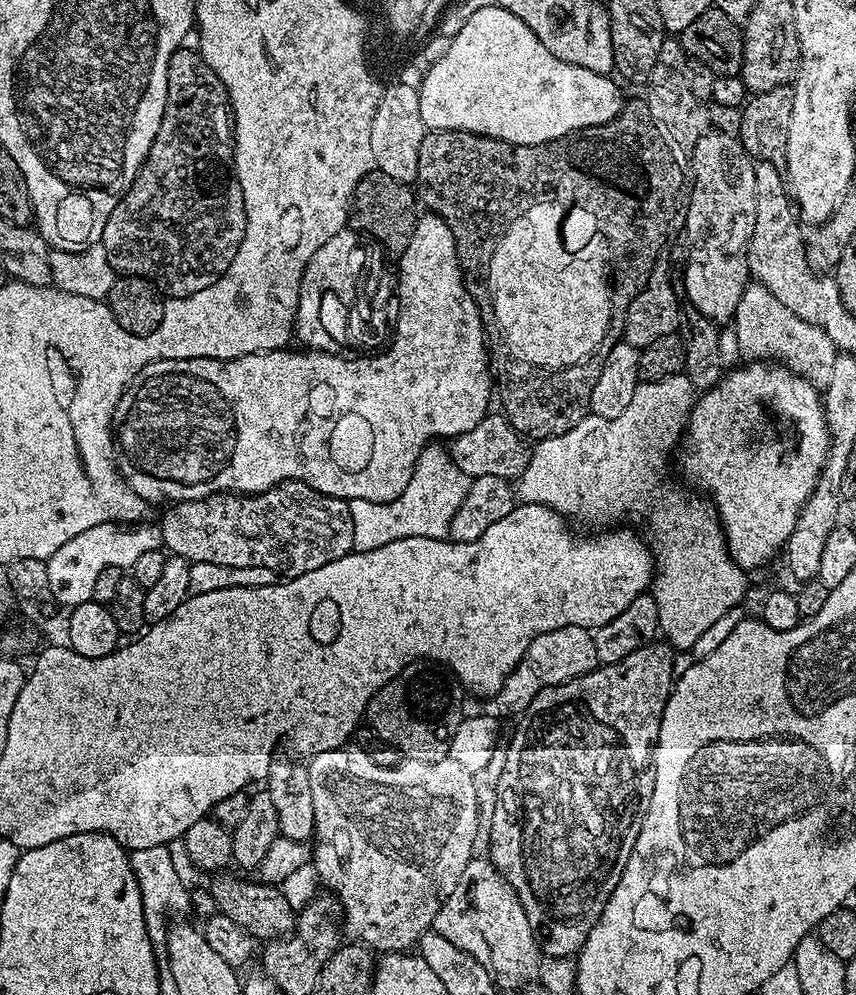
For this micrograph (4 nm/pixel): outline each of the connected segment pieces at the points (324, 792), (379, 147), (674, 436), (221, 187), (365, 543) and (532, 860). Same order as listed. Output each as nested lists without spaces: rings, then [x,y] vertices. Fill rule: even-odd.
[[[345,746],[326,750],[322,754],[311,757],[306,764],[310,778],[310,794],[314,801],[314,847],[312,850],[312,864],[325,884],[327,891],[340,902],[342,909],[342,932],[349,941],[367,944],[369,948],[380,954],[390,952],[406,952],[413,946],[419,945],[420,937],[433,927],[435,916],[442,909],[446,898],[454,894],[454,886],[458,886],[458,878],[462,878],[462,870],[474,858],[472,852],[476,848],[476,836],[480,831],[480,805],[482,797],[476,793],[477,777],[467,772],[458,762],[452,759],[442,762],[418,762],[405,759],[398,768],[383,768],[374,763],[374,758],[366,754],[366,750],[355,746]]]
[[[398,82],[384,97],[375,127],[371,128],[370,150],[374,150],[374,165],[382,174],[398,178],[398,182],[411,185],[418,174],[418,150],[422,146],[425,126],[420,109],[420,93],[405,82]]]
[[[683,375],[672,376],[668,380],[649,380],[643,386],[637,386],[634,390],[634,398],[630,398],[630,406],[626,406],[626,411],[618,414],[618,418],[607,420],[601,416],[589,414],[584,420],[578,420],[577,425],[572,430],[567,430],[561,436],[550,437],[546,442],[539,445],[540,452],[533,451],[528,458],[526,470],[515,481],[514,491],[523,503],[541,504],[547,508],[553,508],[565,518],[573,521],[585,520],[588,524],[608,524],[611,520],[624,520],[631,512],[652,512],[648,516],[647,531],[660,532],[660,552],[725,552],[728,548],[728,540],[724,536],[724,527],[720,525],[720,517],[716,515],[715,507],[703,504],[700,500],[688,500],[684,504],[684,513],[680,516],[680,500],[676,496],[656,496],[656,491],[660,488],[660,483],[664,480],[664,463],[668,460],[668,455],[676,448],[676,443],[681,443],[688,427],[688,421],[692,414],[694,403],[694,389],[689,380]]]
[[[177,48],[172,53],[168,63],[168,89],[166,90],[166,110],[162,114],[162,126],[158,126],[158,134],[134,178],[134,182],[121,196],[118,206],[106,218],[106,230],[102,245],[106,250],[110,266],[116,274],[122,276],[137,276],[150,281],[157,290],[168,298],[177,296],[189,296],[198,290],[206,290],[216,279],[228,269],[228,263],[234,258],[242,238],[246,234],[246,210],[242,198],[242,186],[236,177],[236,157],[234,155],[234,124],[230,119],[230,105],[228,103],[228,91],[222,86],[218,74],[210,70],[210,66],[204,61],[199,52],[191,52]]]
[[[433,442],[422,450],[406,490],[397,492],[390,502],[379,504],[369,500],[353,500],[349,503],[350,522],[354,526],[352,546],[355,551],[378,550],[378,546],[386,546],[386,542],[398,542],[398,538],[442,540],[448,536],[454,514],[458,514],[458,506],[462,506],[462,498],[466,498],[473,477],[452,461],[452,453],[447,447],[440,446]]]
[[[667,643],[644,644],[638,650],[634,650],[634,654],[622,658],[622,662],[600,664],[593,672],[587,672],[573,680],[541,687],[534,702],[530,702],[528,709],[519,717],[520,725],[517,726],[516,733],[504,752],[504,769],[500,772],[500,805],[497,803],[492,809],[492,828],[486,834],[486,840],[492,845],[489,846],[487,855],[494,867],[506,878],[512,893],[520,899],[545,957],[572,958],[579,953],[593,926],[600,916],[604,915],[606,902],[618,886],[622,870],[626,870],[626,862],[634,850],[634,842],[638,842],[638,834],[642,830],[642,822],[650,810],[654,794],[656,769],[653,764],[656,739],[660,733],[660,719],[666,710],[666,702],[670,698],[674,683],[672,656],[674,657],[673,649]]]

